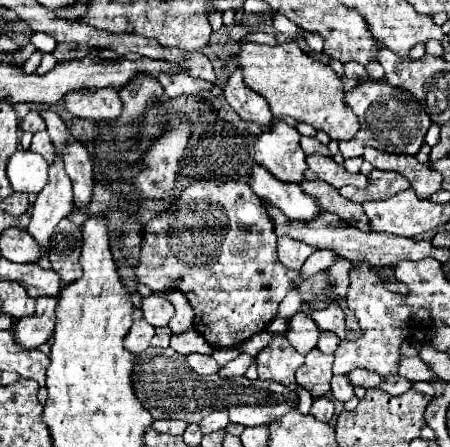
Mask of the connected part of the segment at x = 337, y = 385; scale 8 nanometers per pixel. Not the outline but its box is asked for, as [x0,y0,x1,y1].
[331,377,355,403]

